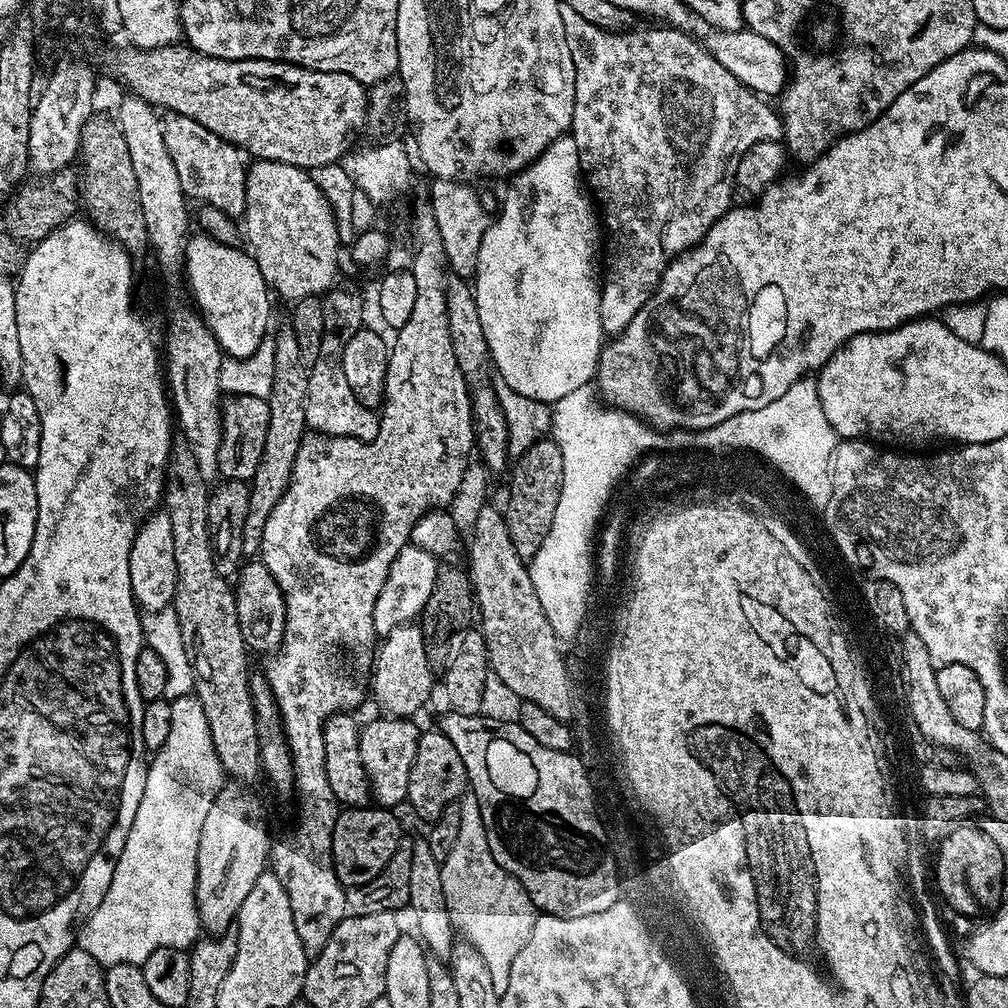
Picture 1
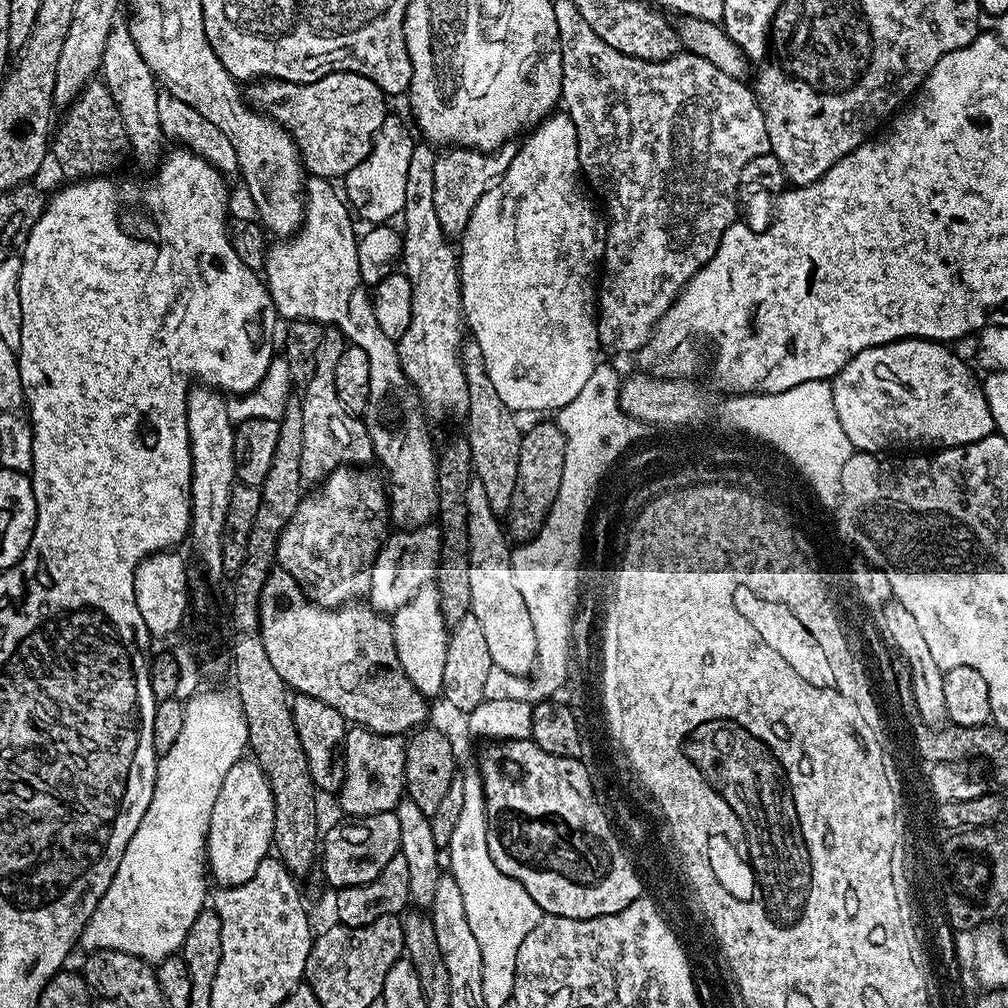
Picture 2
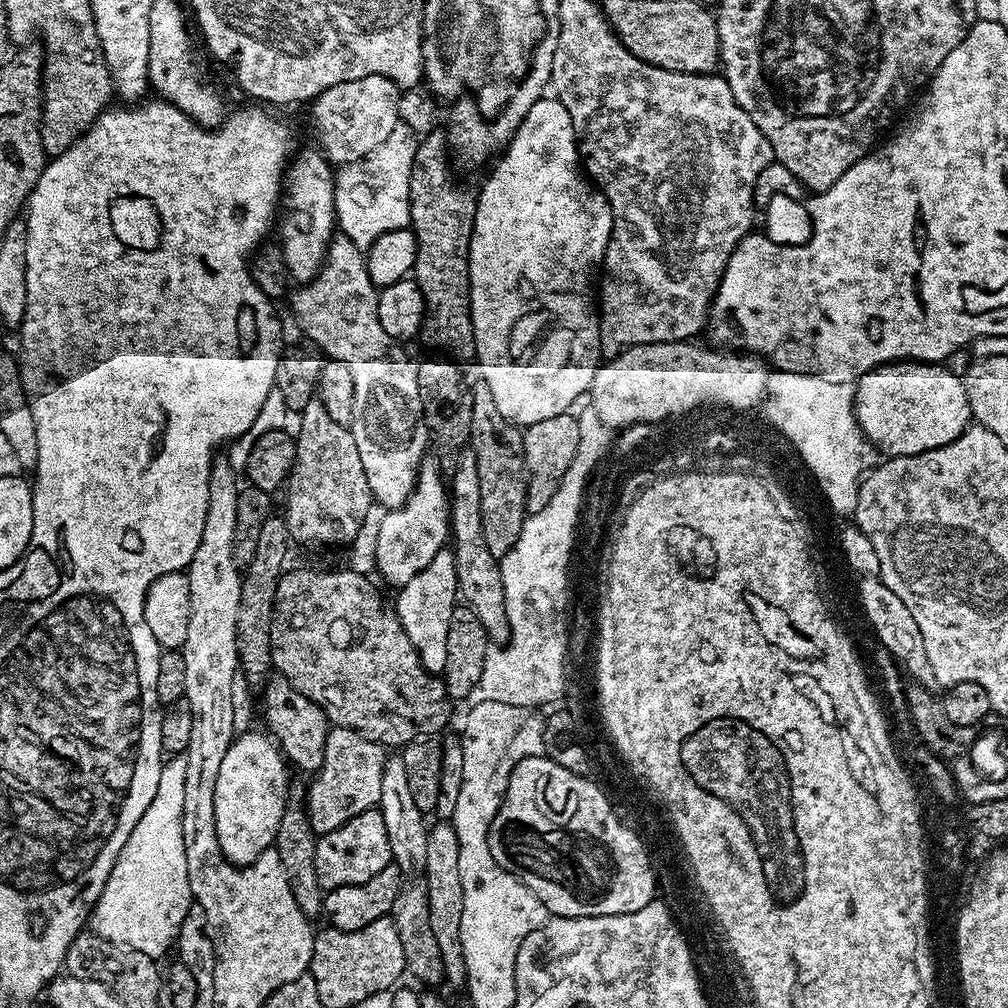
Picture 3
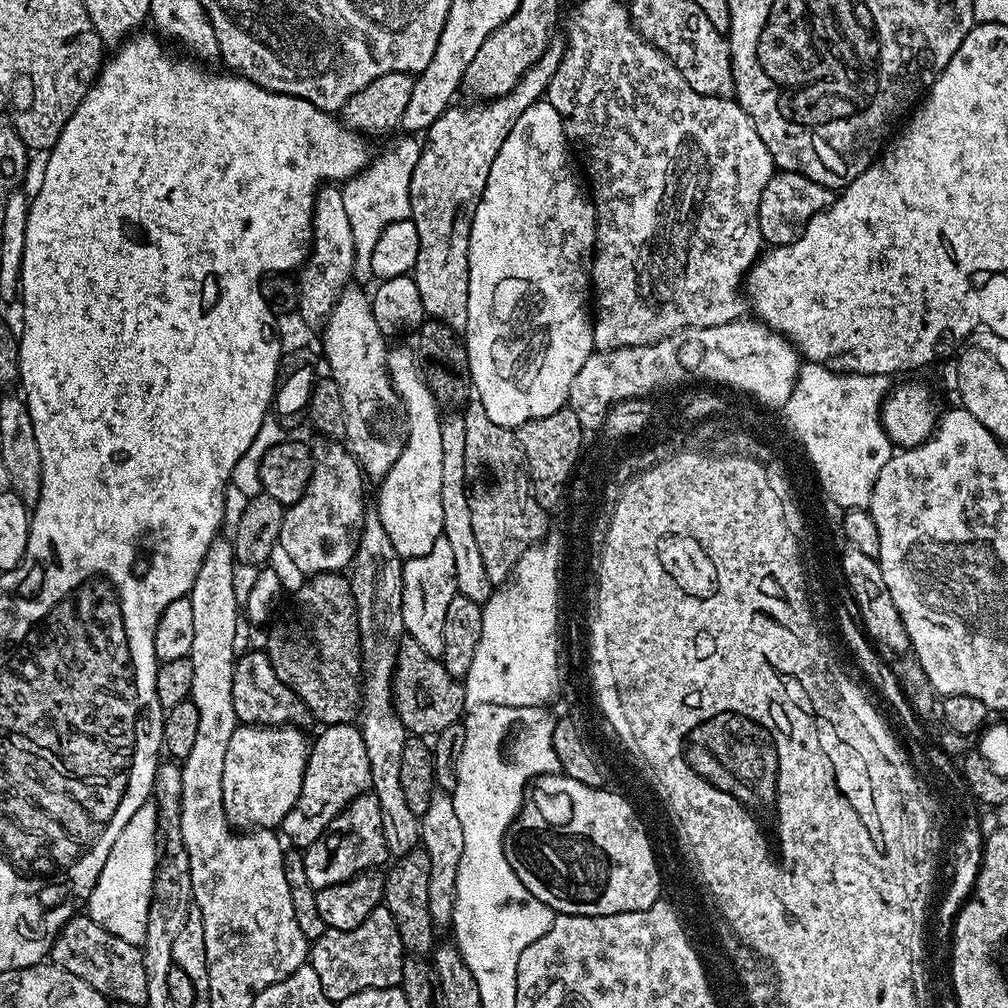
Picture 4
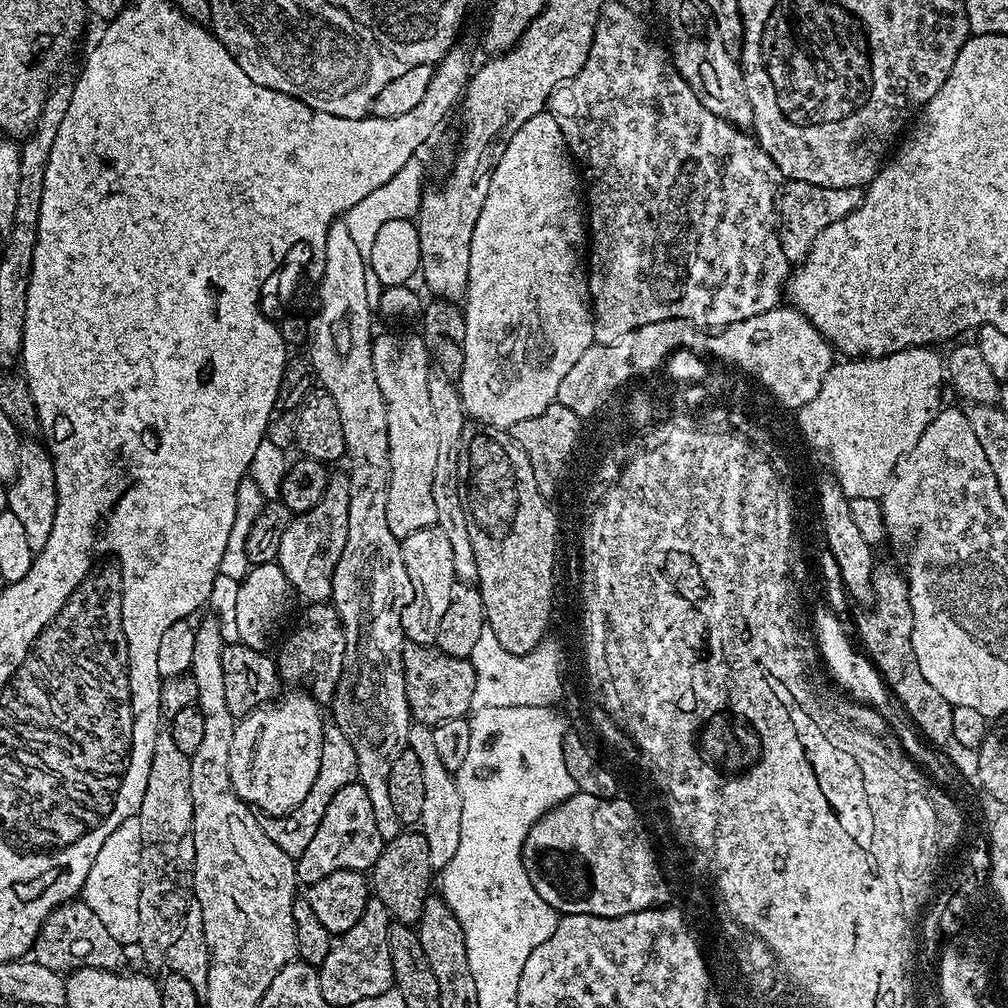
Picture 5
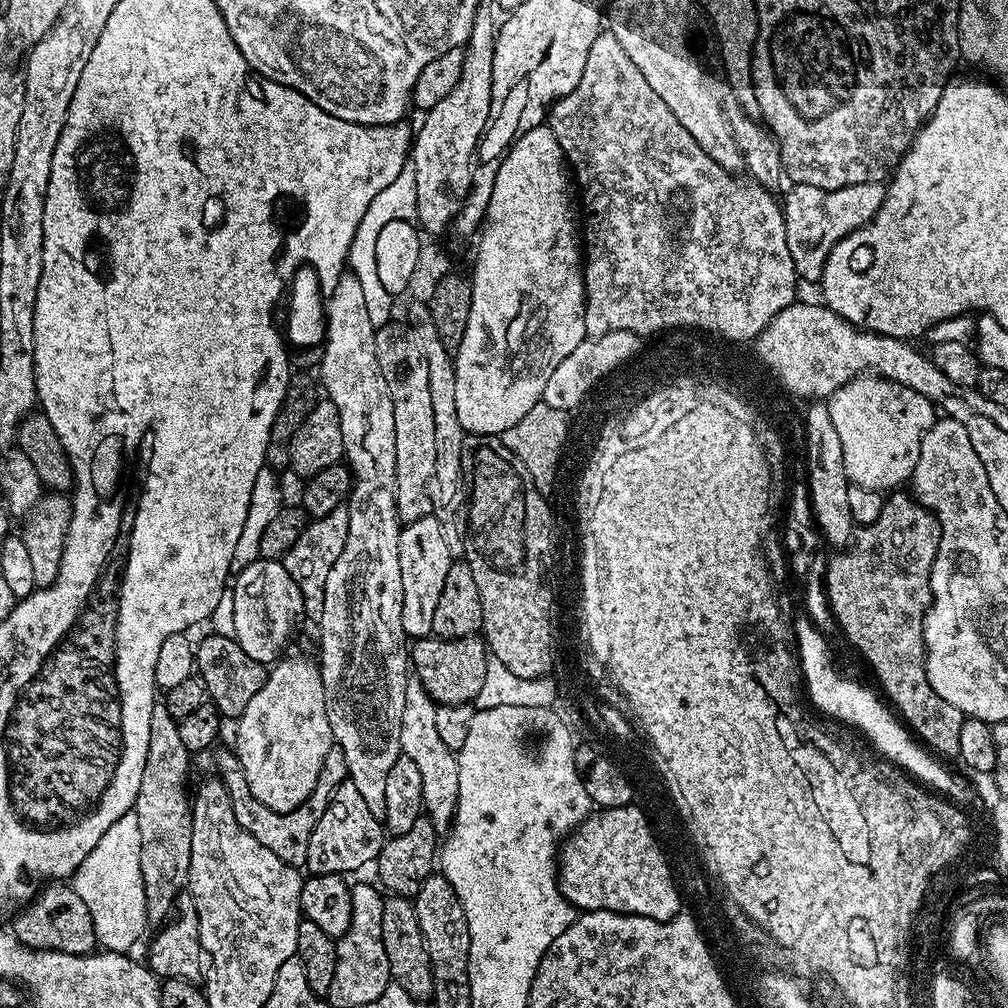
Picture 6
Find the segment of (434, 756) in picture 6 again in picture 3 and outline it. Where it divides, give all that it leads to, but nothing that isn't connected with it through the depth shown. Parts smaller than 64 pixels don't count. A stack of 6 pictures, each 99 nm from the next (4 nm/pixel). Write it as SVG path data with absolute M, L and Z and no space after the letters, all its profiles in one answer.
M450 822L433 823L428 830L426 844L426 866L423 877L426 882L426 894L430 898L430 926L434 929L434 938L438 938L438 947L442 950L442 962L447 983L454 987L465 987L468 971L464 965L462 950L462 910L464 895L462 894L462 874L458 870L458 834Z

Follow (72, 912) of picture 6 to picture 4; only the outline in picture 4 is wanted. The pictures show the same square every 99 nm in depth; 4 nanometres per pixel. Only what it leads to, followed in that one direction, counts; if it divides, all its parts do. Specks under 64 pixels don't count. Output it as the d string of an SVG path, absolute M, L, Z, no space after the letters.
M77 914L66 922L66 926L62 926L52 941L50 960L62 970L78 974L82 982L90 982L94 990L107 994L113 1001L140 1006L148 1003L146 966L143 965L141 949L130 942L122 942L122 938L95 924L87 914Z

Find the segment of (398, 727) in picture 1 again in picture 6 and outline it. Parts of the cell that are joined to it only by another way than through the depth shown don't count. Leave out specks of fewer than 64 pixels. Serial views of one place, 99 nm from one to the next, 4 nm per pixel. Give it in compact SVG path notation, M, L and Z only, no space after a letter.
M334 746L330 750L330 754L326 754L326 762L322 762L322 774L318 774L318 786L314 786L314 790L310 790L310 798L306 798L306 802L302 802L302 806L298 806L294 810L275 812L262 806L262 802L258 802L258 798L254 798L254 794L250 794L246 774L242 770L240 759L236 757L235 751L228 750L228 752L218 753L216 768L220 771L217 772L219 779L223 780L226 790L230 794L230 802L234 806L234 818L238 822L238 826L242 826L242 830L246 830L254 838L258 838L258 842L262 842L262 846L266 846L266 850L274 850L274 854L278 854L278 858L282 858L282 862L293 866L306 865L306 850L310 842L310 834L314 830L314 826L318 826L318 818L322 818L334 790L343 780L348 779L346 754L342 754L339 746Z

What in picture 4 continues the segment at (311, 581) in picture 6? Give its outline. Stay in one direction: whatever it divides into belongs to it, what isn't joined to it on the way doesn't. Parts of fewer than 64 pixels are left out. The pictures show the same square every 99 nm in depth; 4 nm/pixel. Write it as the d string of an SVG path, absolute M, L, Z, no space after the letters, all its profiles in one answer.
M324 438L319 442L311 445L312 473L308 489L298 502L285 507L278 545L279 551L284 551L289 562L304 572L305 577L320 576L324 572L343 573L354 558L366 519L366 477L360 471L359 462L339 439Z

